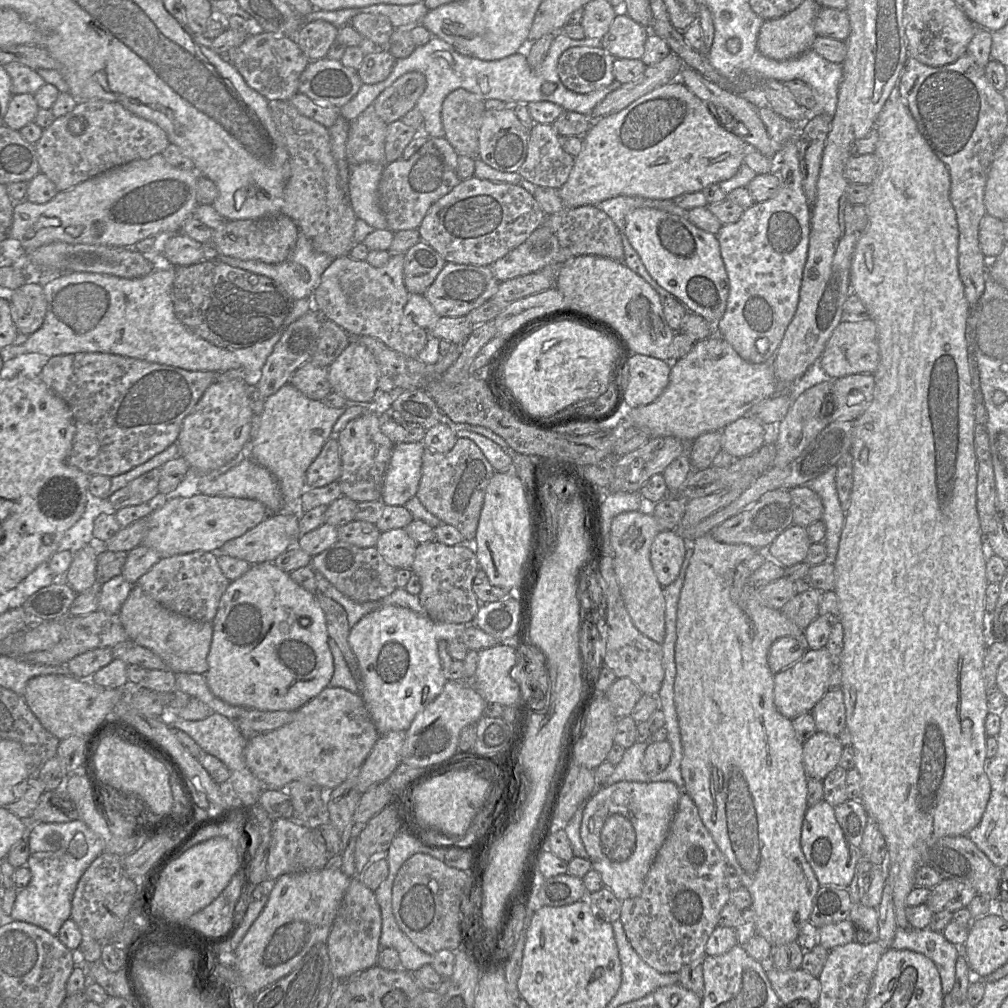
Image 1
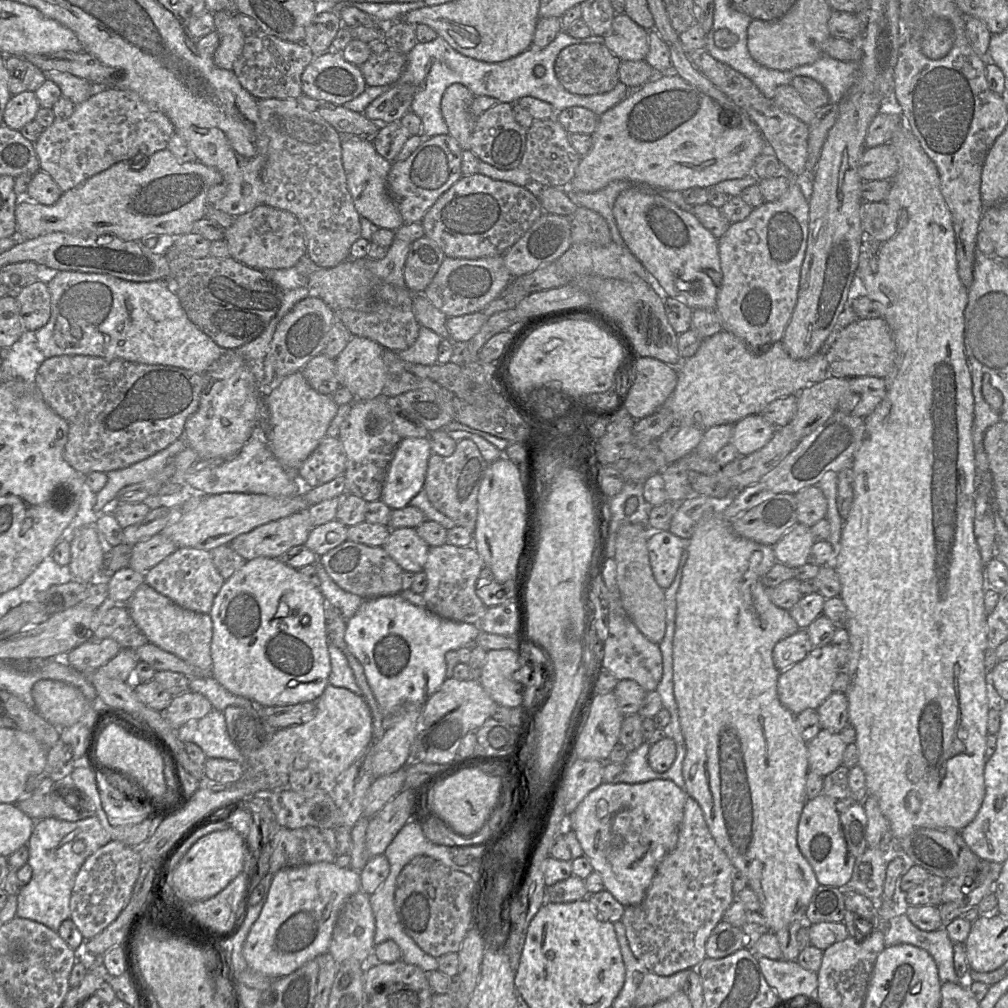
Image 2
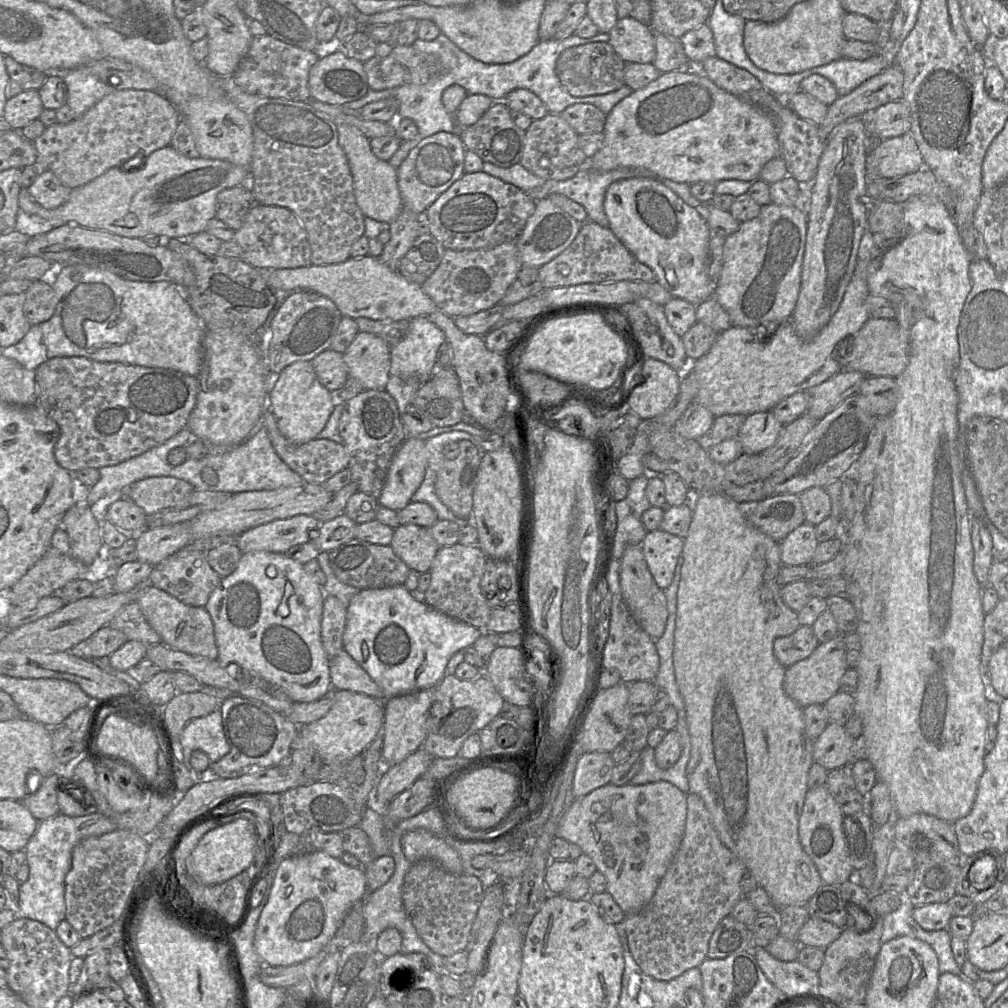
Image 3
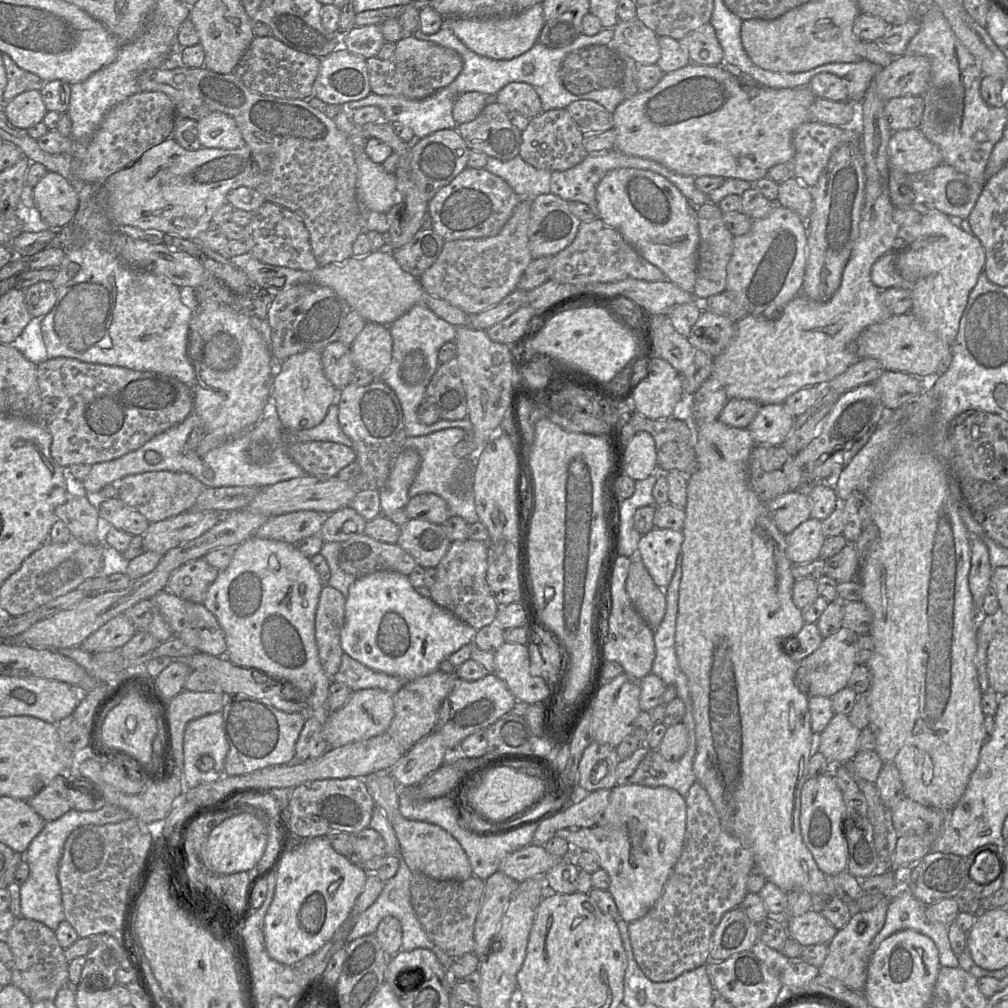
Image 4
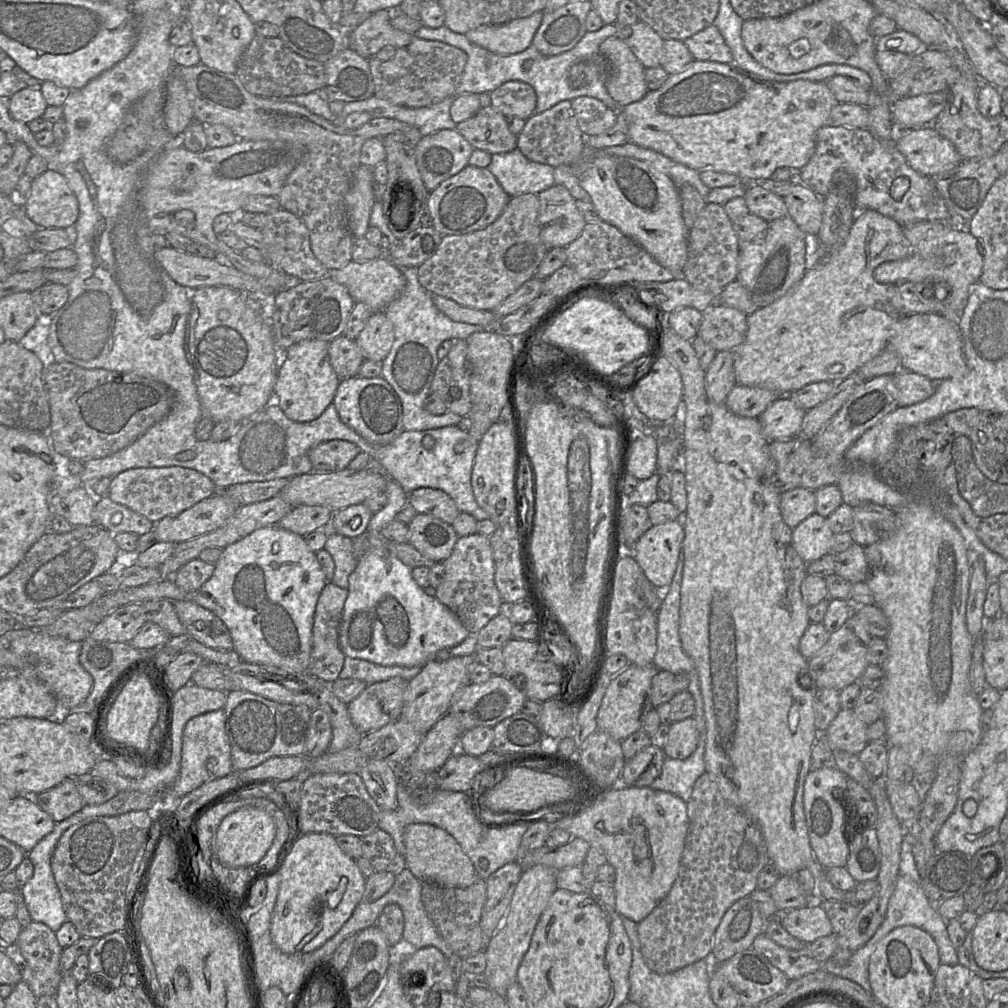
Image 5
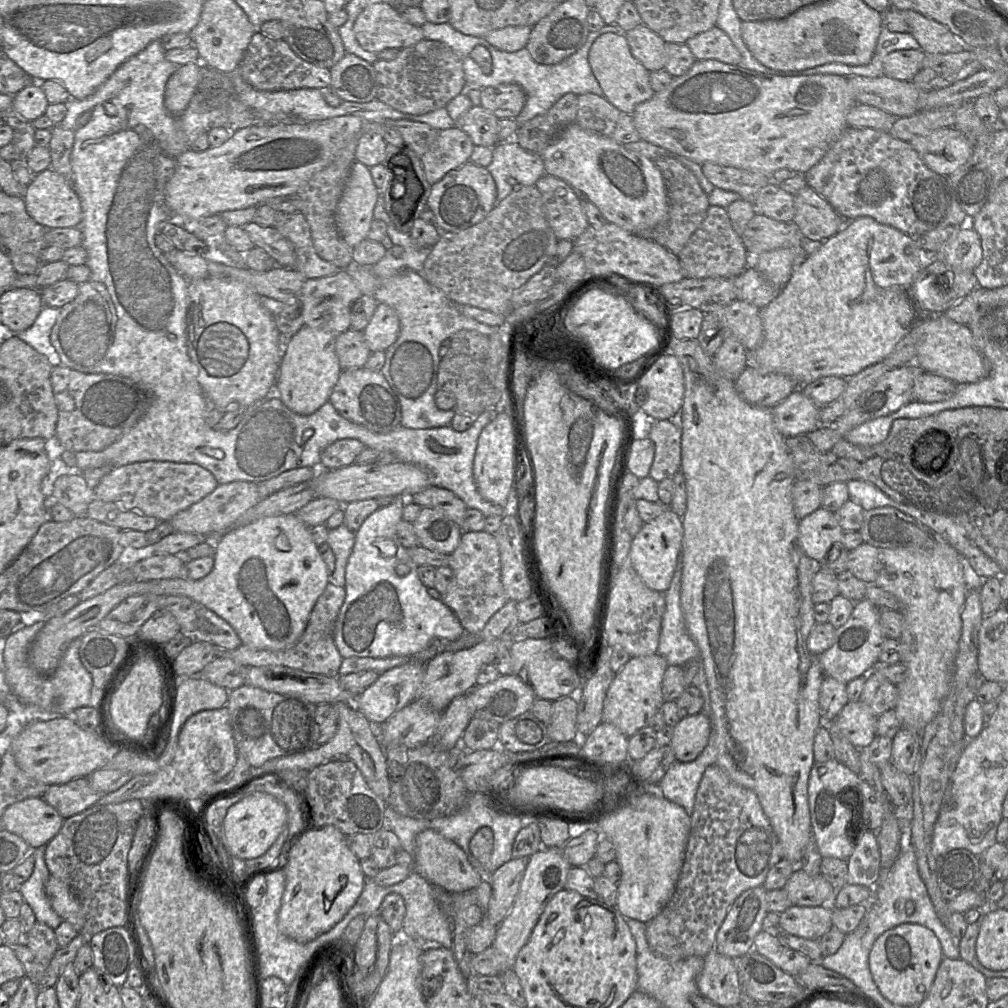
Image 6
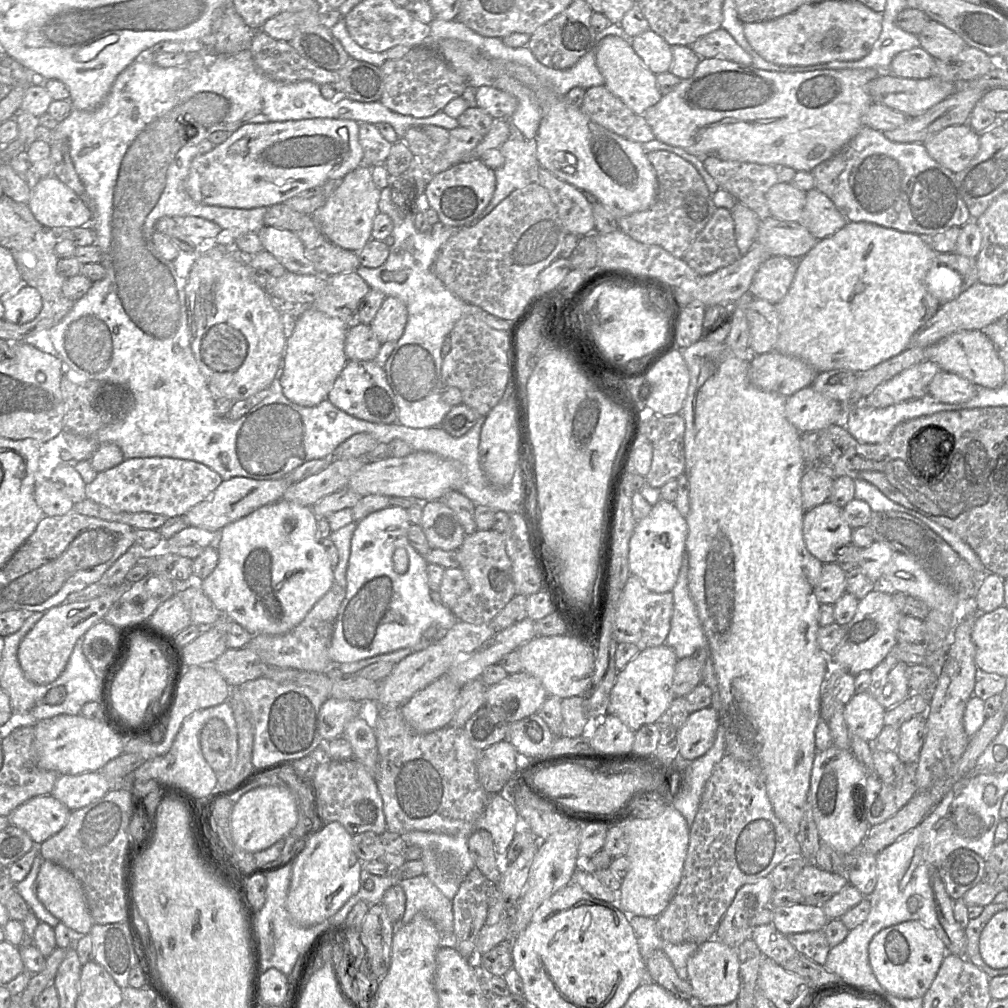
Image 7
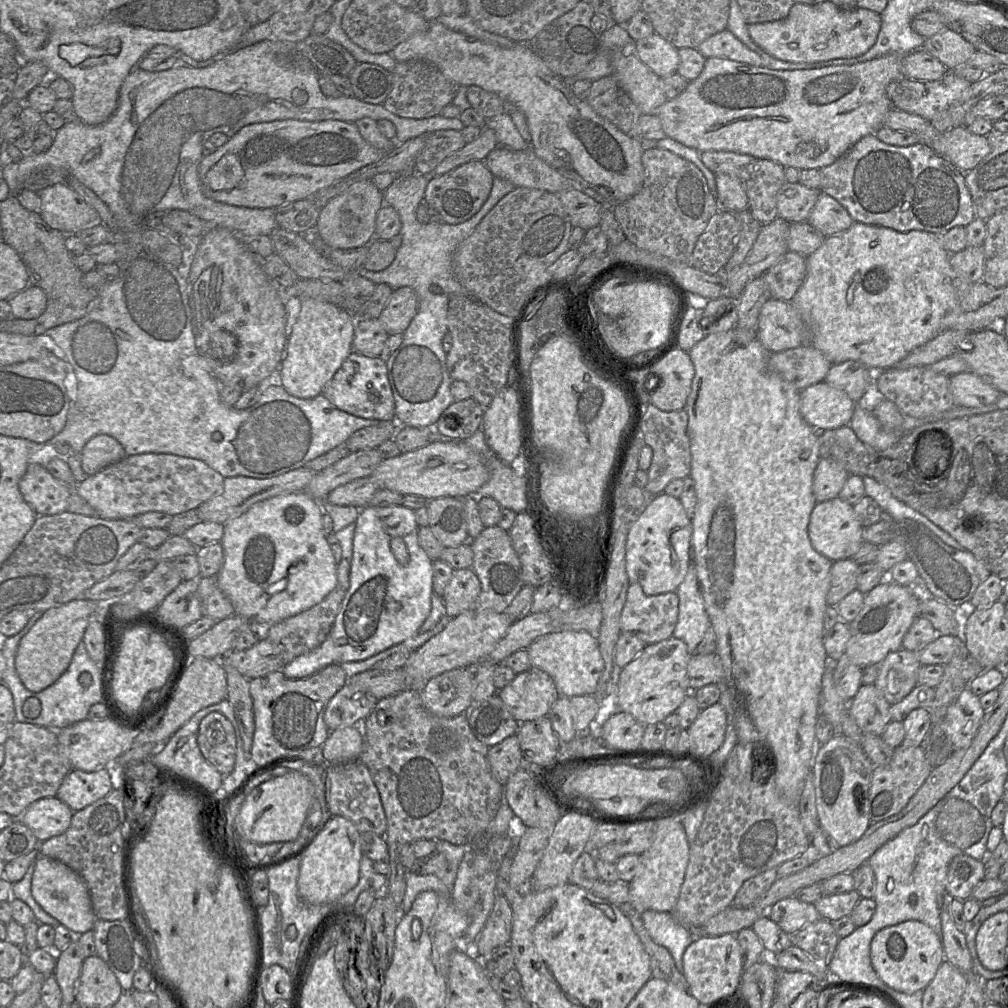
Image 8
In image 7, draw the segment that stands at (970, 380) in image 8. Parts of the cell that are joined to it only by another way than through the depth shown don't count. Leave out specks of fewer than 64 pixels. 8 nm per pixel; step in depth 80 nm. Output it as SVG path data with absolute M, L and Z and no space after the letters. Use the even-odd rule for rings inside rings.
M940 371L927 387L927 395L946 404L959 404L975 396L978 387L969 380L949 372Z

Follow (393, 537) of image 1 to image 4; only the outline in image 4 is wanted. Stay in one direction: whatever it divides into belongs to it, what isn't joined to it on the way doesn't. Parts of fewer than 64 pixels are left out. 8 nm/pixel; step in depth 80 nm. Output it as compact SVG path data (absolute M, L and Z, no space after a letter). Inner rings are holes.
M409 519L400 527L397 544L423 568L436 567L452 543L441 524Z

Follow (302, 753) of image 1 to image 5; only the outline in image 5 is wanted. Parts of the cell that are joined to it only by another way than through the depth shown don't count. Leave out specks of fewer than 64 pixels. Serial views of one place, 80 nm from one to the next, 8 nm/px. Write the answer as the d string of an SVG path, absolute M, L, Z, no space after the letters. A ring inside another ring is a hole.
M392 678L368 685L348 705L354 726L366 734L400 718L409 681Z

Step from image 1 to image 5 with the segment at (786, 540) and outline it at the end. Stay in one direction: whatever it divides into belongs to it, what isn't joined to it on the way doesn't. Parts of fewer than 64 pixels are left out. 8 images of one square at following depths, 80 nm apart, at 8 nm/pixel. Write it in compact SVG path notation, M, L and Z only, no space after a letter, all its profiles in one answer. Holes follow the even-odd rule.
M815 512L793 529L793 546L805 563L811 563L830 552L833 535L827 518Z

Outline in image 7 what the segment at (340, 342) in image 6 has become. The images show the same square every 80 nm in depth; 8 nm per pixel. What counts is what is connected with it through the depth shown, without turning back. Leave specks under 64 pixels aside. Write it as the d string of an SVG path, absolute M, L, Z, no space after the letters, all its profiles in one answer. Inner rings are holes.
M354 321L348 326L344 346L347 361L374 361L380 347L370 325Z

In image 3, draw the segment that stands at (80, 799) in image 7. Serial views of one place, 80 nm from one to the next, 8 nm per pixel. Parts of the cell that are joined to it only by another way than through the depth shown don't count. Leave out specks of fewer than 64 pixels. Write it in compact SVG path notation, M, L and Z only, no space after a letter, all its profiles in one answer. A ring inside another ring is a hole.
M59 770L52 774L45 780L36 794L21 801L38 821L46 820L60 813L57 788L63 779L63 773L65 773L64 770Z

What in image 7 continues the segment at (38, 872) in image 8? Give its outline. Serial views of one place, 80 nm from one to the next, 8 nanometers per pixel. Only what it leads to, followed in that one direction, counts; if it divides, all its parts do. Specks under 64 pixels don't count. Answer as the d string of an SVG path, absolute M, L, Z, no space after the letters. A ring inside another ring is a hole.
M45 860L36 878L36 895L43 906L60 922L70 928L76 936L90 933L94 923L82 884L72 872L58 864Z

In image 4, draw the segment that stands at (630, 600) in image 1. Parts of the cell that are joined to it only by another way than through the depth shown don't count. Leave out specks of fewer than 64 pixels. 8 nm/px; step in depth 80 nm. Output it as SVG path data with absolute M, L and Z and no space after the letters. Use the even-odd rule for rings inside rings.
M637 555L632 559L625 588L635 609L655 631L665 615L666 597Z

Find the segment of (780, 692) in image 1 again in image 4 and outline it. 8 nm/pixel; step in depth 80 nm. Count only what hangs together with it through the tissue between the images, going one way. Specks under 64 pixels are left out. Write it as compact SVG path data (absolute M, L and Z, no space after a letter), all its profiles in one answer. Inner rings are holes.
M842 626L838 632L825 638L814 653L800 661L796 673L798 688L809 698L814 696L831 698L847 687L852 672L857 666L857 636L855 632Z

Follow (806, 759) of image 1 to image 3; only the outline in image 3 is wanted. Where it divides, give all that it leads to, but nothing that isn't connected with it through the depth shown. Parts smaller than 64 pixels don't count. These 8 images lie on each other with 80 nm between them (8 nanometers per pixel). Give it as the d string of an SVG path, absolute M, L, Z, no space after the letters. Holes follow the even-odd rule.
M829 723L813 743L813 761L828 771L849 765L854 740L844 726Z

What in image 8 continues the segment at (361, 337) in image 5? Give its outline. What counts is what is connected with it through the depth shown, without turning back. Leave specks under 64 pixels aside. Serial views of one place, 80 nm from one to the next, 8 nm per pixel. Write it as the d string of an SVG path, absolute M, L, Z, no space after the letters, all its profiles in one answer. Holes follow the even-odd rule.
M410 287L395 289L378 320L389 335L404 333L417 313L418 299Z

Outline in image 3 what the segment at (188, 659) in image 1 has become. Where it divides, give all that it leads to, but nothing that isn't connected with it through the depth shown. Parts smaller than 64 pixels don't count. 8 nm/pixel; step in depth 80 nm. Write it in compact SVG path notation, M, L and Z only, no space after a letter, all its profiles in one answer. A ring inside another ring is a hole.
M154 586L148 587L136 601L150 626L159 634L163 644L177 651L209 659L217 659L218 648L214 625L204 607L184 604L171 594Z

